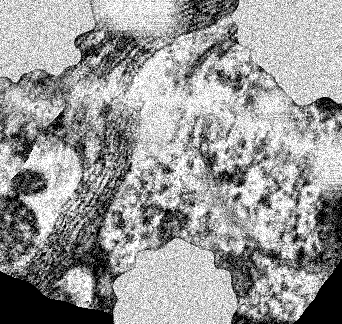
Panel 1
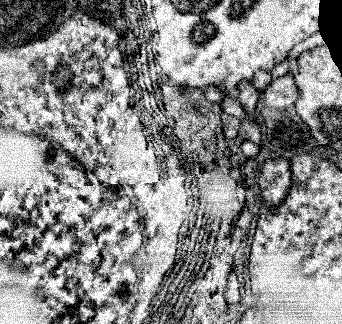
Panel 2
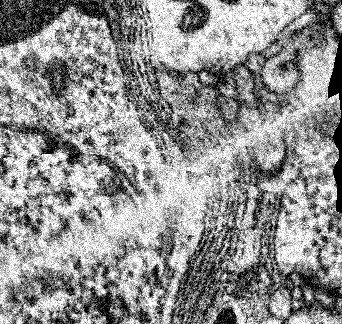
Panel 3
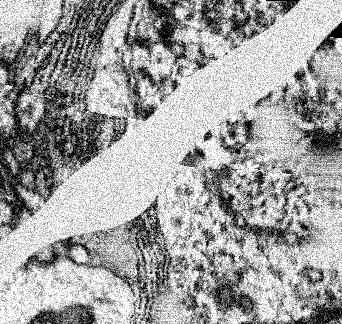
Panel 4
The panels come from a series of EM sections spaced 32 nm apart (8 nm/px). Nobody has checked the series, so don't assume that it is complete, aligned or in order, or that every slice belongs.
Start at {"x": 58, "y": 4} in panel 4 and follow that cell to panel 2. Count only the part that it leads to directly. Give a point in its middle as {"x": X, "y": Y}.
{"x": 233, "y": 292}

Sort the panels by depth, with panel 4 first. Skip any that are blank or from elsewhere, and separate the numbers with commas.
4, 2, 3, 1

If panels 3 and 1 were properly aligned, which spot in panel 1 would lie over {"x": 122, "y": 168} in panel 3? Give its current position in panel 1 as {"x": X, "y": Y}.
{"x": 198, "y": 135}

